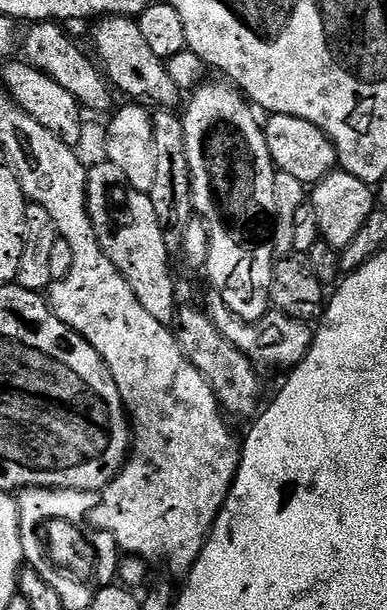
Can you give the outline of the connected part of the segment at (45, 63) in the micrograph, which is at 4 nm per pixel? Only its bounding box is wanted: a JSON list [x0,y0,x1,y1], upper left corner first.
[24,21,114,112]

